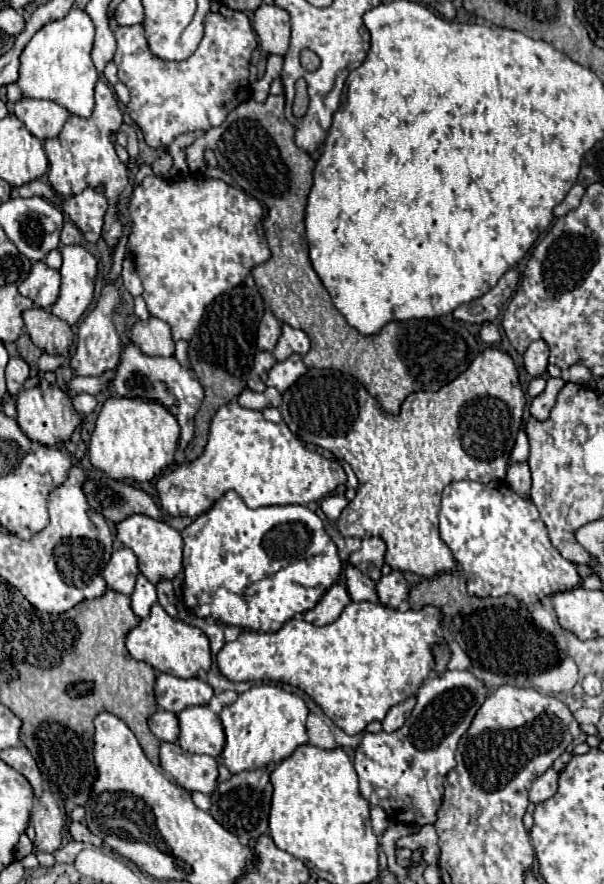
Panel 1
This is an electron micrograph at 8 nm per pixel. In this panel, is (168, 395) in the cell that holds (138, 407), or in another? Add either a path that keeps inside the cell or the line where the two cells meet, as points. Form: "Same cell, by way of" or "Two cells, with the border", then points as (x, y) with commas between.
Two cells, with the border (113, 395), (124, 398), (140, 397), (154, 399), (167, 406), (177, 415), (179, 425), (181, 426), (178, 453)

